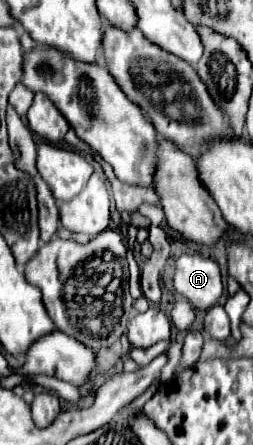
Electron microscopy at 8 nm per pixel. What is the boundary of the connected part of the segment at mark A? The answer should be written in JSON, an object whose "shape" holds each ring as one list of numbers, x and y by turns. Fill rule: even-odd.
{"shape":[[182,255,176,259,174,289,184,295,194,309,210,309,222,295,220,269,212,259,200,255]]}

